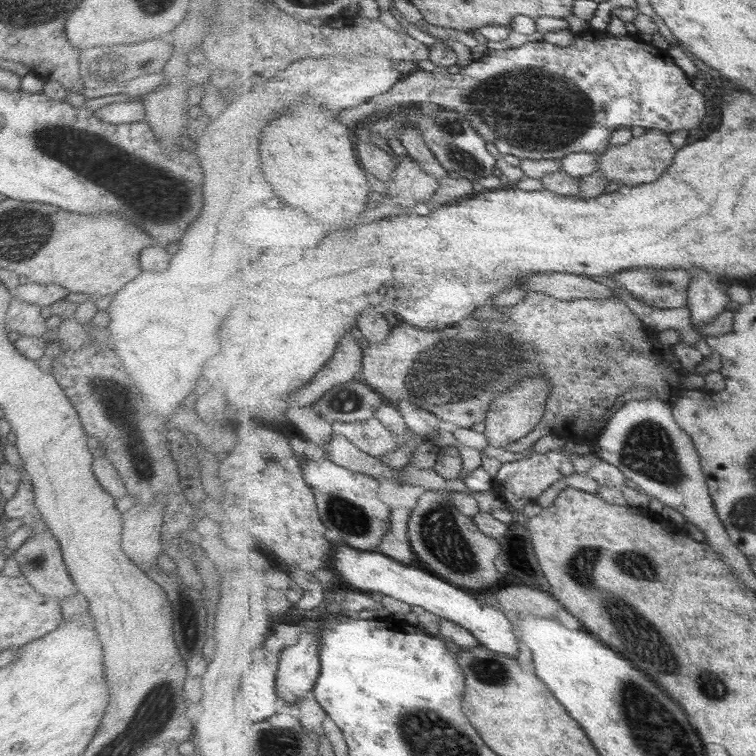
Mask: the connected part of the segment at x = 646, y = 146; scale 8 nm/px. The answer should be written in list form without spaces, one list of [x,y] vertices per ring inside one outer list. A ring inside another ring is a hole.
[[[653,129],[640,138],[632,139],[628,144],[612,145],[604,154],[600,154],[598,171],[621,186],[636,188],[660,180],[675,163],[678,153],[679,149],[670,140],[670,132]]]

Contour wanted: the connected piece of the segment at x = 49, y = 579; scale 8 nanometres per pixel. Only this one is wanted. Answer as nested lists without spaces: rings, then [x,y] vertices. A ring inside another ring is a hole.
[[[42,531],[26,539],[23,544],[15,550],[12,557],[17,559],[21,574],[28,579],[28,582],[39,593],[56,597],[60,602],[66,597],[78,593],[66,568],[66,563],[61,553],[61,546],[50,531]]]

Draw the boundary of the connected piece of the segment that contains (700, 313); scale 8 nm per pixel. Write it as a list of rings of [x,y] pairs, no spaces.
[[[693,268],[694,281],[690,287],[689,307],[692,309],[693,325],[698,331],[705,324],[712,324],[733,302],[727,292],[718,290],[708,271]]]

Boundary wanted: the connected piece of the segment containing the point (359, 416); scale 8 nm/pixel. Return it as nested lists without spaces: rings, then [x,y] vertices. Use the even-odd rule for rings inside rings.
[[[357,379],[339,384],[313,406],[333,424],[334,421],[352,423],[376,418],[384,405],[377,389]]]

